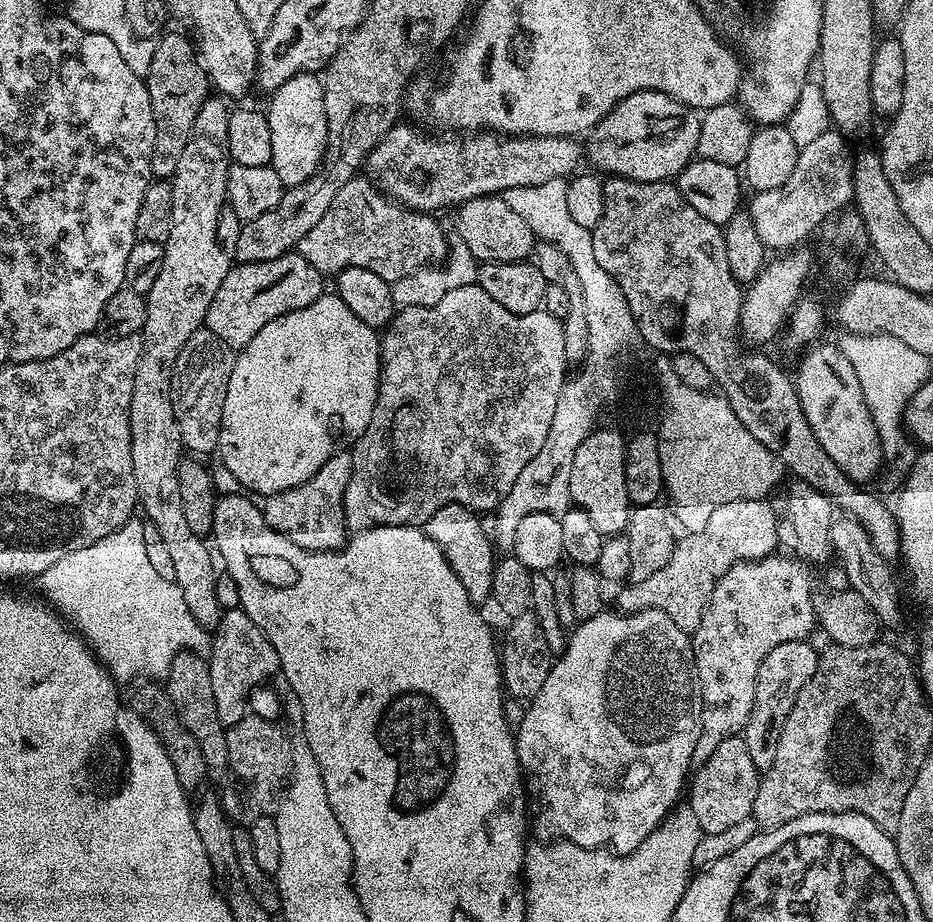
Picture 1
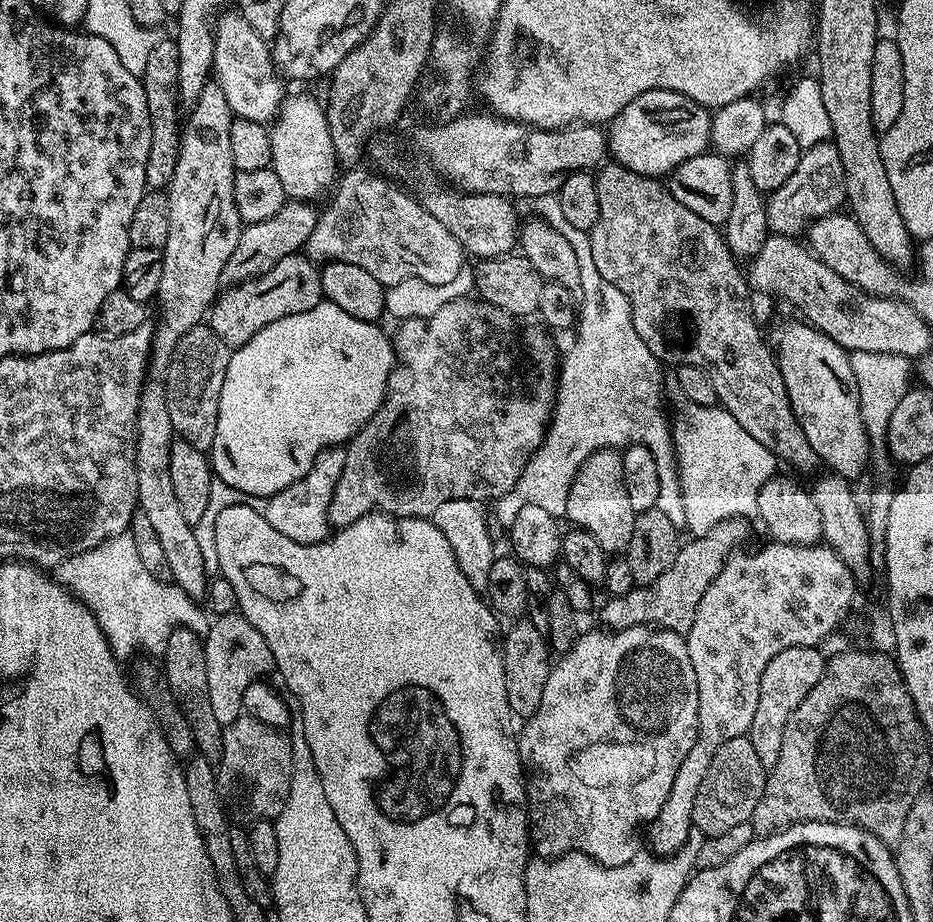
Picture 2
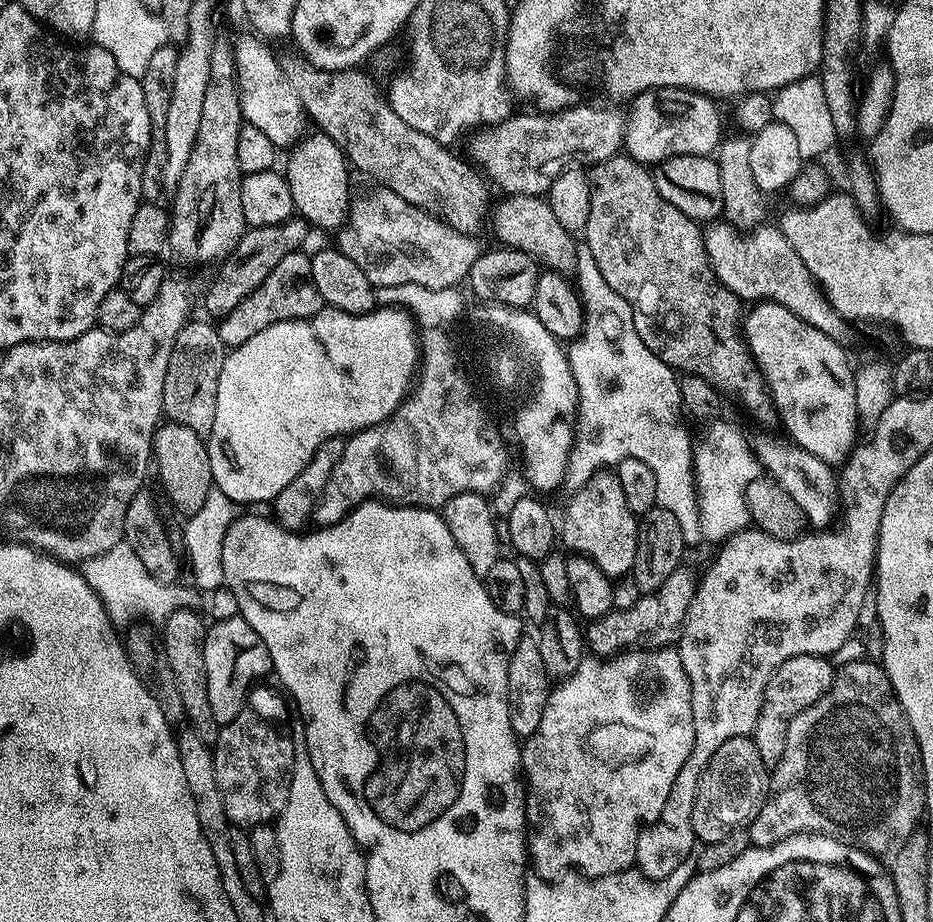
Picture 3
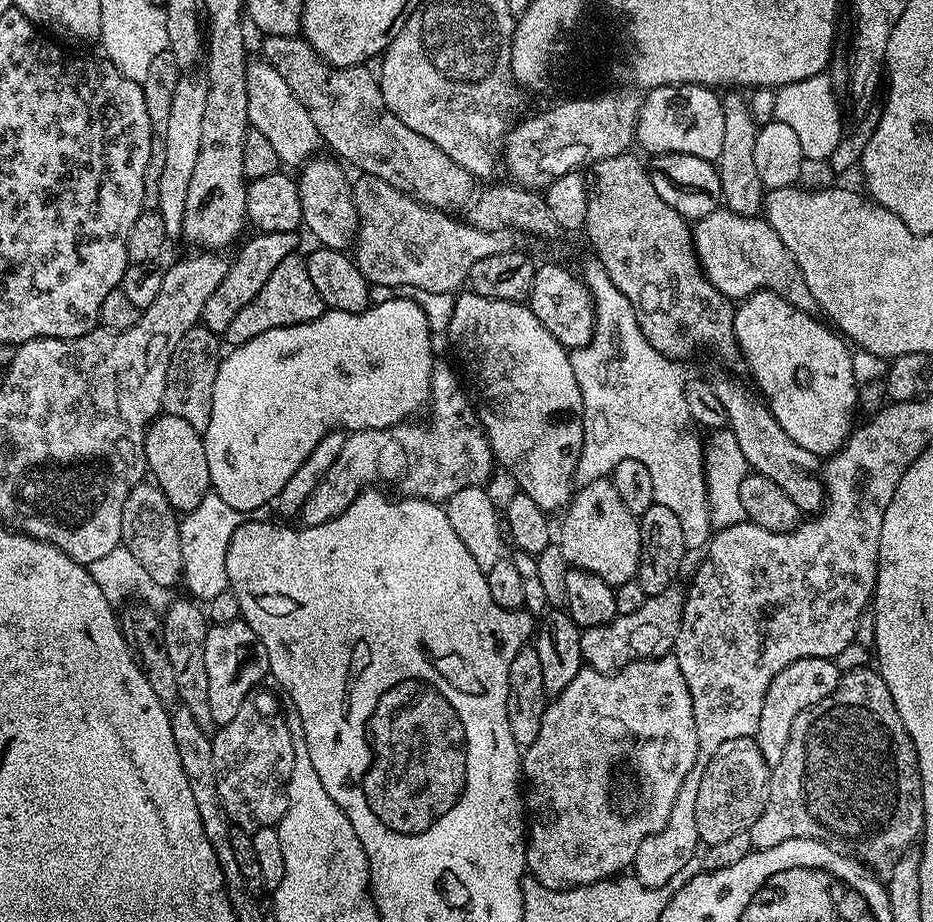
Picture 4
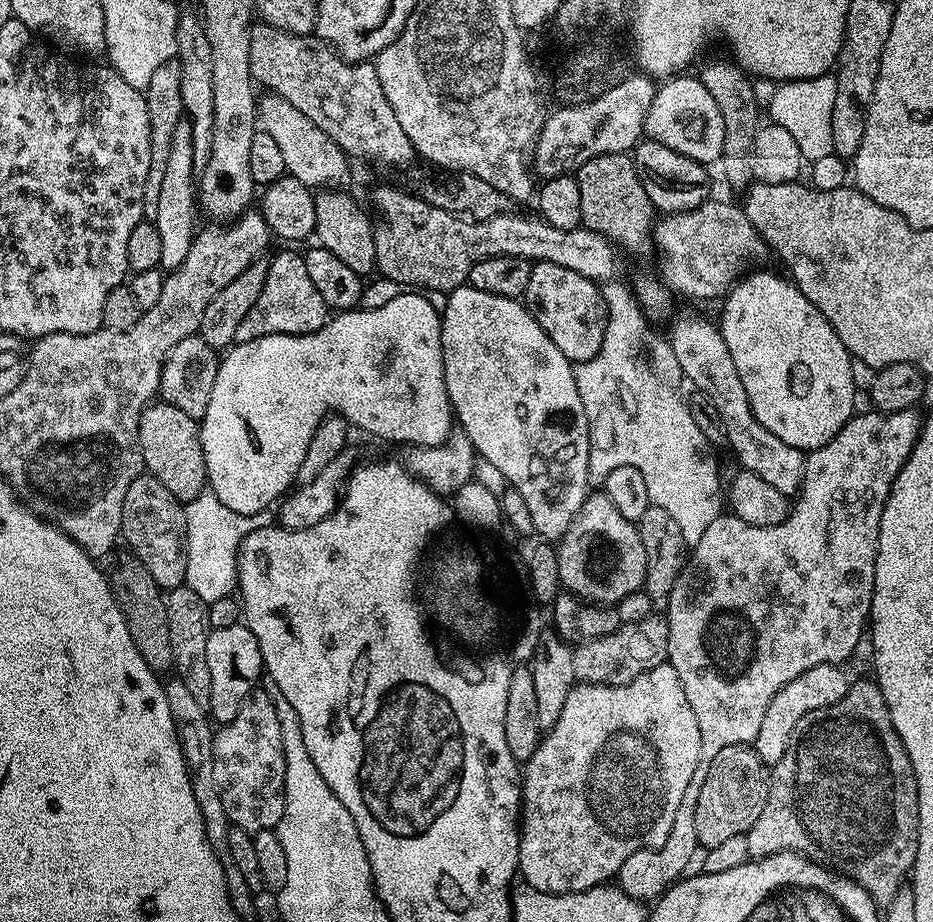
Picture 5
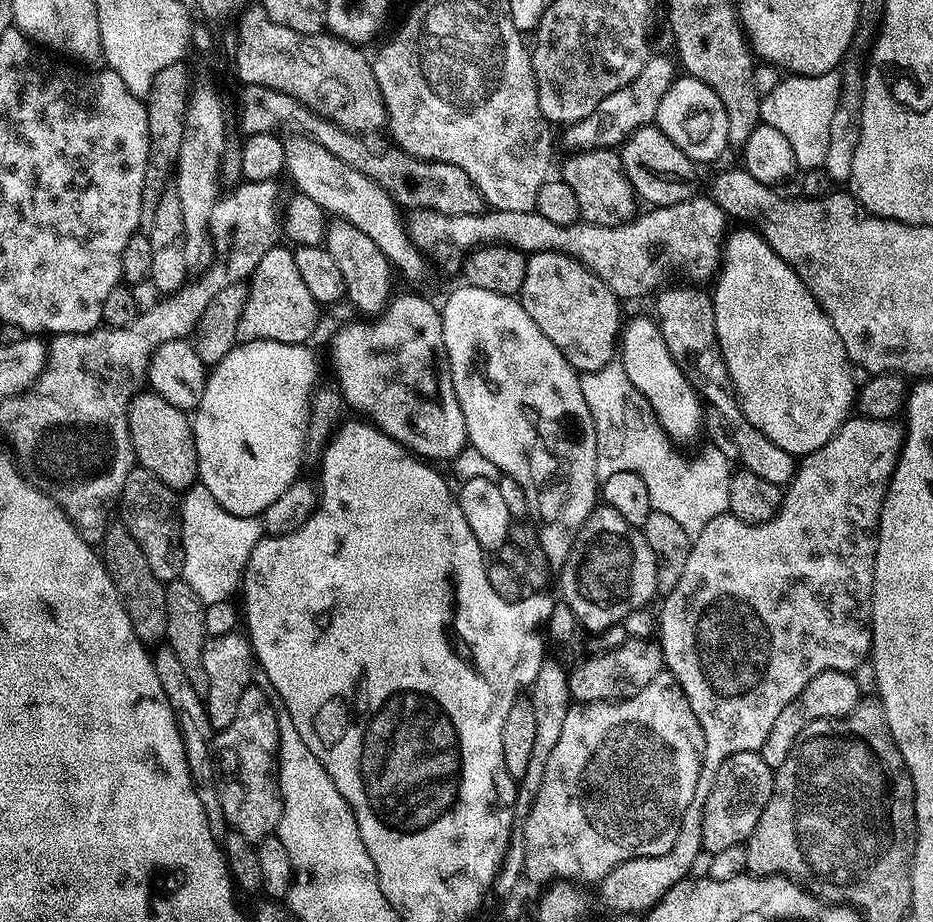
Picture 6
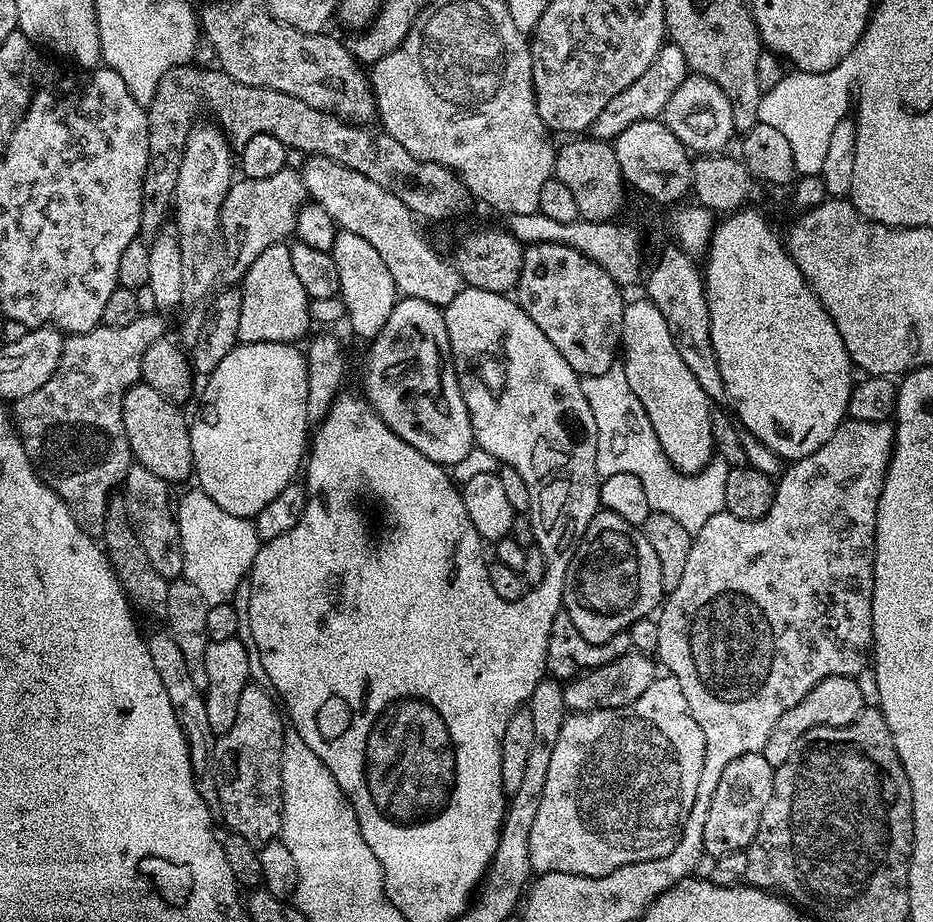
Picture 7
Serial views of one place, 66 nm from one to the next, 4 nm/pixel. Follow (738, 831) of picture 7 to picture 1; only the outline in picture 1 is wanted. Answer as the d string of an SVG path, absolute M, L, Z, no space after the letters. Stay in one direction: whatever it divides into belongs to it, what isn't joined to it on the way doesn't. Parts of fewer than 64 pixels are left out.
M743 735L731 736L726 738L726 742L714 746L714 754L710 754L710 758L695 769L687 793L688 800L686 796L687 807L694 810L701 833L719 834L750 816L754 798L758 798L761 775L750 758L750 749L746 747Z

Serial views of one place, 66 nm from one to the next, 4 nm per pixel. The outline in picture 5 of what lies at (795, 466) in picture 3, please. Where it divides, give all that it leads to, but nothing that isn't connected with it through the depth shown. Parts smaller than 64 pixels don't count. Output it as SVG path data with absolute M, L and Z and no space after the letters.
M684 316L673 326L670 343L683 379L687 383L689 380L696 392L706 394L706 398L714 402L720 420L726 426L727 447L732 447L739 467L750 474L758 474L758 478L770 482L770 486L782 495L795 497L804 481L805 453L794 446L786 446L778 434L770 434L770 430L758 422L746 398L746 386L742 386L742 378L738 378L734 358L730 358L730 350L726 350L719 327L704 316Z

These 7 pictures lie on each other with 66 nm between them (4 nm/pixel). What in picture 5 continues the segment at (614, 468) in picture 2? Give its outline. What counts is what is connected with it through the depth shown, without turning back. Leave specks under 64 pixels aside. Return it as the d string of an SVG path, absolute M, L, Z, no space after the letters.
M602 490L593 491L582 502L578 514L564 531L556 548L560 583L572 595L597 606L615 606L626 598L626 594L641 591L646 578L646 546L642 546L639 527L633 521L622 518L614 502Z

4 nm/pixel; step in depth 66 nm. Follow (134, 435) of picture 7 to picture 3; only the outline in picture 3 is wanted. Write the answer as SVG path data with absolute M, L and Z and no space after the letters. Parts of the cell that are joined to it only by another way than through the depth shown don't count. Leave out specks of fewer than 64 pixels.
M164 422L156 429L152 437L152 455L154 472L160 475L160 484L168 495L168 500L187 518L202 510L202 502L206 502L206 494L214 487L210 470L210 454L205 437L200 436L188 426Z

